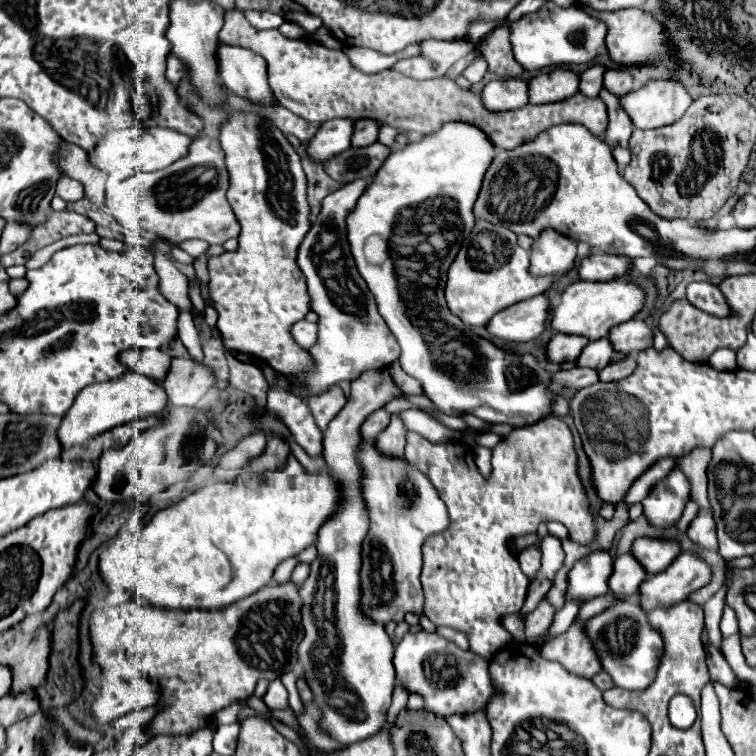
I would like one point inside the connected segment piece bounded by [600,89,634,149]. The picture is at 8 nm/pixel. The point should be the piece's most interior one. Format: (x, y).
(619, 130)

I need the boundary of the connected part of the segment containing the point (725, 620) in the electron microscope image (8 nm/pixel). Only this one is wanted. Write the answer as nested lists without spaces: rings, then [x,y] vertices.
[[[724,609],[724,615],[722,615],[722,621],[720,621],[720,631],[724,637],[730,637],[730,635],[736,635],[738,633],[738,621],[732,613],[732,609]]]

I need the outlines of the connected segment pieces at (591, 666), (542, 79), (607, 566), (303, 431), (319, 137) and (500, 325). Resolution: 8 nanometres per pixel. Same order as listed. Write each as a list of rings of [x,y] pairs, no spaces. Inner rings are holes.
[[[574,621],[574,625],[566,633],[562,633],[562,635],[550,639],[546,645],[542,645],[540,655],[544,659],[558,661],[570,673],[586,677],[586,679],[590,679],[592,675],[602,671],[600,661],[592,649],[588,637],[582,631],[582,623],[578,623],[578,621]]]
[[[556,69],[552,73],[538,75],[528,81],[528,103],[544,105],[558,103],[572,97],[578,91],[578,75],[566,69]]]
[[[606,551],[590,553],[580,559],[572,573],[568,573],[566,601],[590,601],[608,593],[608,573],[612,573],[612,559]]]
[[[276,385],[276,389],[268,391],[268,405],[266,409],[270,413],[276,413],[276,417],[288,427],[292,439],[304,447],[304,451],[310,457],[320,457],[322,455],[322,431],[318,429],[308,405],[304,401],[300,401],[298,397],[292,397],[292,393],[288,393],[288,389],[284,389],[284,385]]]
[[[332,119],[322,123],[318,133],[308,141],[308,147],[306,147],[308,157],[314,163],[324,165],[332,157],[348,149],[350,137],[352,137],[352,125],[354,125],[352,121],[342,121],[342,119]]]
[[[536,295],[532,299],[514,303],[512,307],[496,313],[486,325],[486,331],[492,337],[504,341],[514,343],[532,341],[544,331],[548,313],[550,313],[548,299],[544,295]]]

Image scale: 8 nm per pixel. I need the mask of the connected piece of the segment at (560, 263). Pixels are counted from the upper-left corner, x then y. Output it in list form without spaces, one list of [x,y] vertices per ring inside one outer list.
[[[546,229],[532,243],[530,275],[562,277],[576,265],[576,241],[552,229]]]

